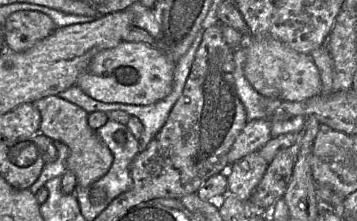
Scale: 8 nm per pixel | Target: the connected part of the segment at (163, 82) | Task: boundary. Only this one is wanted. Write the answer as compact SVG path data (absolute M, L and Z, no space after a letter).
M121 42L114 48L97 53L83 71L76 85L91 98L104 103L122 103L130 105L150 105L166 96L173 89L176 63L170 60L158 47L142 42Z

